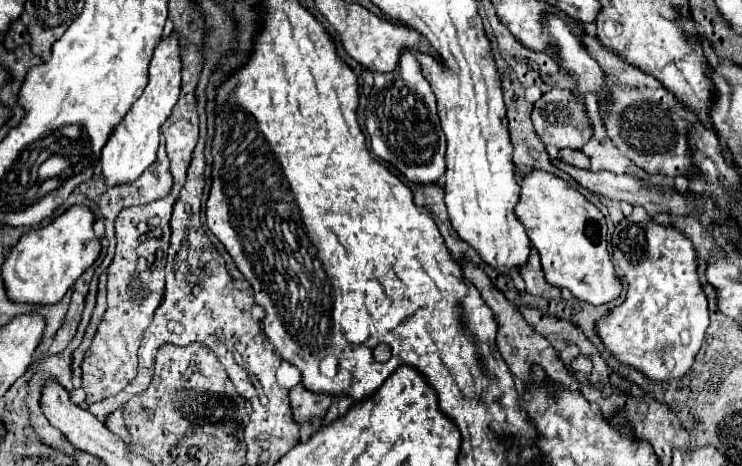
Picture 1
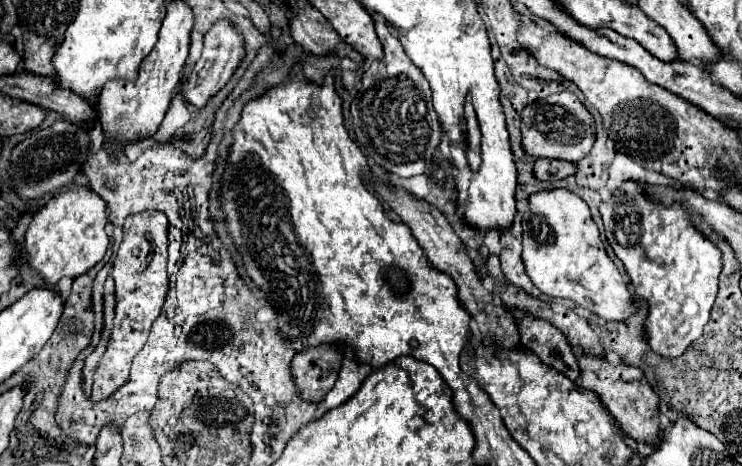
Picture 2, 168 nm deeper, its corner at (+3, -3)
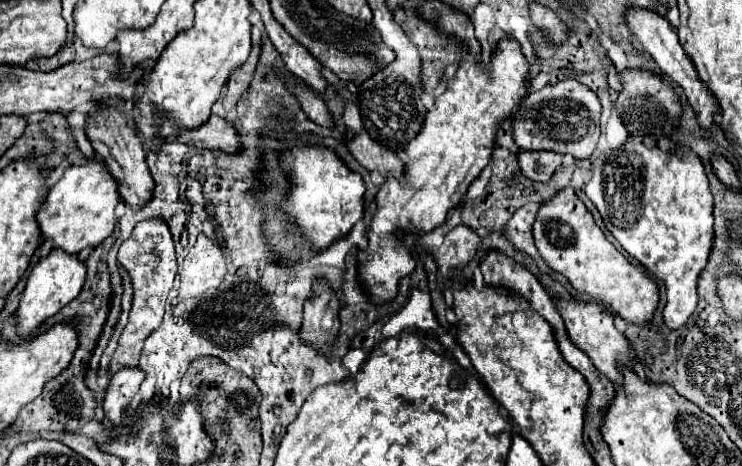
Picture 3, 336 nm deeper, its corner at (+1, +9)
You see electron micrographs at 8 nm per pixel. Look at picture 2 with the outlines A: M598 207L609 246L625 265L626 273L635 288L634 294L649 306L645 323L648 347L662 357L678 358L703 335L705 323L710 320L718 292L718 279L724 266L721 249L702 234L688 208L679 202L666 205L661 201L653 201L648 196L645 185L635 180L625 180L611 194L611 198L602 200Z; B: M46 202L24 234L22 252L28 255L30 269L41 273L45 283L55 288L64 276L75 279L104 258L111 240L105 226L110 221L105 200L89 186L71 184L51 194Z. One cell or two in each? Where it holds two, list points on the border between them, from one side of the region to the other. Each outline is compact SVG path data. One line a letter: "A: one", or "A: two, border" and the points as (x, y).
A: one
B: one

